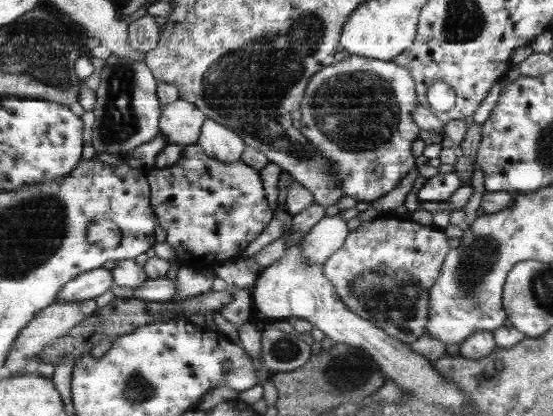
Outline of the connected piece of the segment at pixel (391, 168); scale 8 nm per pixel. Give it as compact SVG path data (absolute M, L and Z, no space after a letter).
M348 55L340 62L336 61L330 66L324 68L314 75L311 83L307 88L307 95L302 103L302 122L301 131L308 137L313 146L316 147L323 155L326 155L333 166L334 186L343 193L344 197L356 199L357 202L372 202L373 200L384 197L389 191L395 188L400 180L410 172L410 168L414 168L414 156L410 152L412 142L418 138L419 125L415 123L414 116L411 112L419 106L418 96L415 93L415 79L408 72L408 69L402 68L400 65L394 64L392 61L374 60L364 58L363 56Z

